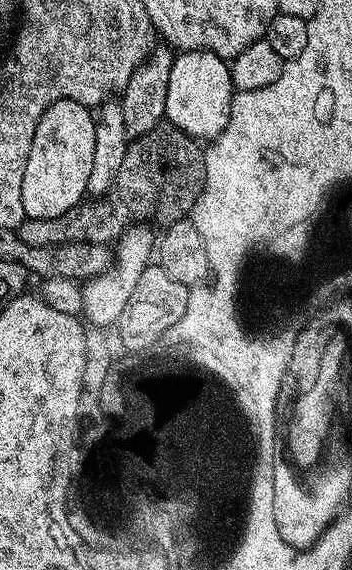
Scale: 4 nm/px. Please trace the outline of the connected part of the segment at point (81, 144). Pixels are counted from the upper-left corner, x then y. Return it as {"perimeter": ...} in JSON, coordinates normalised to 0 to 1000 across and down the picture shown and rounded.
{"perimeter":[[[205,175],[151,179],[105,214],[82,284],[71,284],[71,319],[60,319],[65,375],[80,386],[162,382],[239,356],[250,342],[253,304],[264,300],[264,242],[276,211],[261,191]]]}

